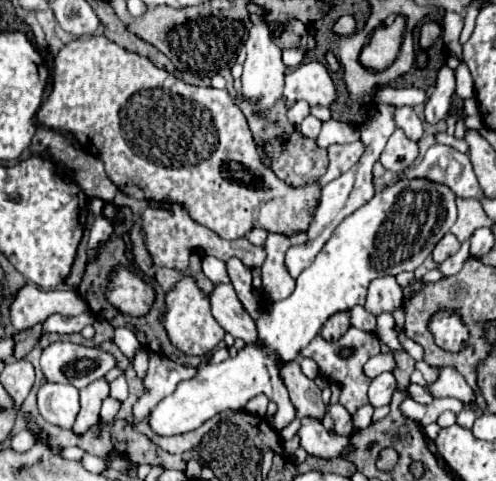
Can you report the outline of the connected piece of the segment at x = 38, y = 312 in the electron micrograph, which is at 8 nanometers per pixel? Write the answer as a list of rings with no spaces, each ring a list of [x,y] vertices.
[[[25,283],[13,303],[11,303],[11,323],[15,331],[23,331],[25,327],[33,327],[37,323],[43,323],[49,315],[61,313],[61,315],[79,315],[87,309],[85,299],[69,289],[69,291],[45,291],[33,283]]]

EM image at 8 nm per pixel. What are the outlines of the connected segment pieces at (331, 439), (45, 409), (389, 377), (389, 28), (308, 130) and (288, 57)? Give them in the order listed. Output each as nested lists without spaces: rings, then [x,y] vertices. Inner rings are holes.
[[[305,419],[305,423],[297,431],[297,435],[301,437],[301,447],[309,455],[319,457],[319,459],[345,457],[355,451],[349,437],[343,437],[337,433],[331,435],[331,433],[327,433],[327,429],[321,423],[317,423],[313,419]]]
[[[45,383],[37,393],[37,407],[47,423],[71,429],[79,411],[79,391],[73,385]]]
[[[381,373],[379,377],[375,377],[369,385],[369,403],[373,407],[383,407],[391,403],[391,395],[397,387],[397,381],[393,377],[393,373]]]
[[[397,17],[391,25],[377,27],[367,47],[360,54],[361,64],[374,71],[387,69],[397,59],[403,41],[403,31],[405,31],[405,21],[401,17]]]
[[[309,114],[300,124],[300,132],[304,137],[316,139],[320,133],[322,122]]]
[[[283,49],[282,60],[289,68],[298,67],[304,57],[304,53],[300,49]]]

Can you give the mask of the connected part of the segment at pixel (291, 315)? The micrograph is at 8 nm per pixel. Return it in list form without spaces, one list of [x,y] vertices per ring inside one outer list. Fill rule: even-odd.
[[[425,179],[395,181],[383,187],[381,191],[377,191],[369,203],[365,203],[361,209],[357,209],[353,215],[345,217],[337,225],[335,233],[317,253],[313,263],[307,269],[303,269],[301,275],[297,277],[295,291],[287,299],[267,305],[263,315],[257,319],[257,341],[247,343],[243,349],[237,351],[235,357],[229,357],[217,365],[201,365],[193,379],[179,383],[177,391],[165,397],[161,403],[157,403],[157,407],[153,409],[151,421],[149,421],[151,429],[157,435],[167,435],[167,437],[187,433],[187,431],[197,429],[201,423],[205,423],[207,419],[211,419],[213,415],[225,409],[231,409],[231,411],[243,409],[247,401],[259,393],[265,393],[271,401],[277,403],[277,417],[273,419],[273,427],[277,431],[287,427],[293,421],[295,409],[289,401],[287,387],[281,377],[281,365],[295,361],[299,353],[311,343],[311,339],[321,331],[321,327],[331,315],[339,311],[349,311],[355,305],[363,305],[367,299],[367,287],[371,279],[383,277],[387,271],[389,275],[397,275],[401,271],[415,271],[425,261],[425,257],[431,255],[437,241],[445,233],[449,233],[455,221],[457,221],[455,195],[453,191],[449,191],[449,187],[441,187],[439,183],[425,183]]]

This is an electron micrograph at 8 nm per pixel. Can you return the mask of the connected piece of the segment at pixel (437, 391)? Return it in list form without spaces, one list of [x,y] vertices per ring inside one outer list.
[[[449,367],[439,369],[437,379],[433,383],[429,383],[429,393],[433,397],[455,397],[465,403],[471,403],[475,397],[469,391],[469,385],[465,383],[465,379],[461,379],[461,375],[457,375],[457,371],[453,371]]]

